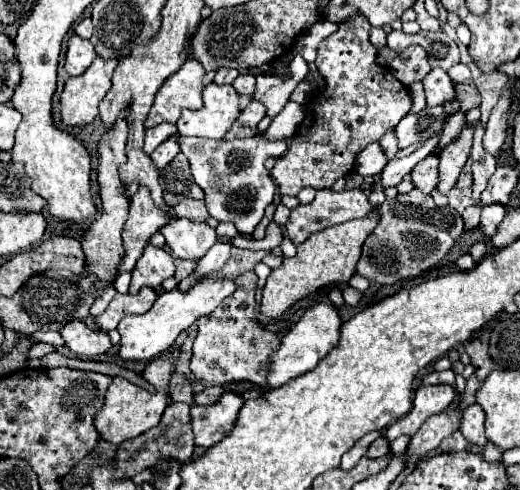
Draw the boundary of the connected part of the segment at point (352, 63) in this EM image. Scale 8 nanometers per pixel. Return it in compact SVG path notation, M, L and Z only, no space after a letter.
M350 19L326 37L318 47L318 69L326 79L324 99L314 97L306 107L302 135L290 141L288 155L282 155L270 171L282 195L296 195L302 187L332 187L338 177L354 169L356 155L394 127L412 107L408 89L394 79L390 69L376 63L376 49L370 39L366 19Z

